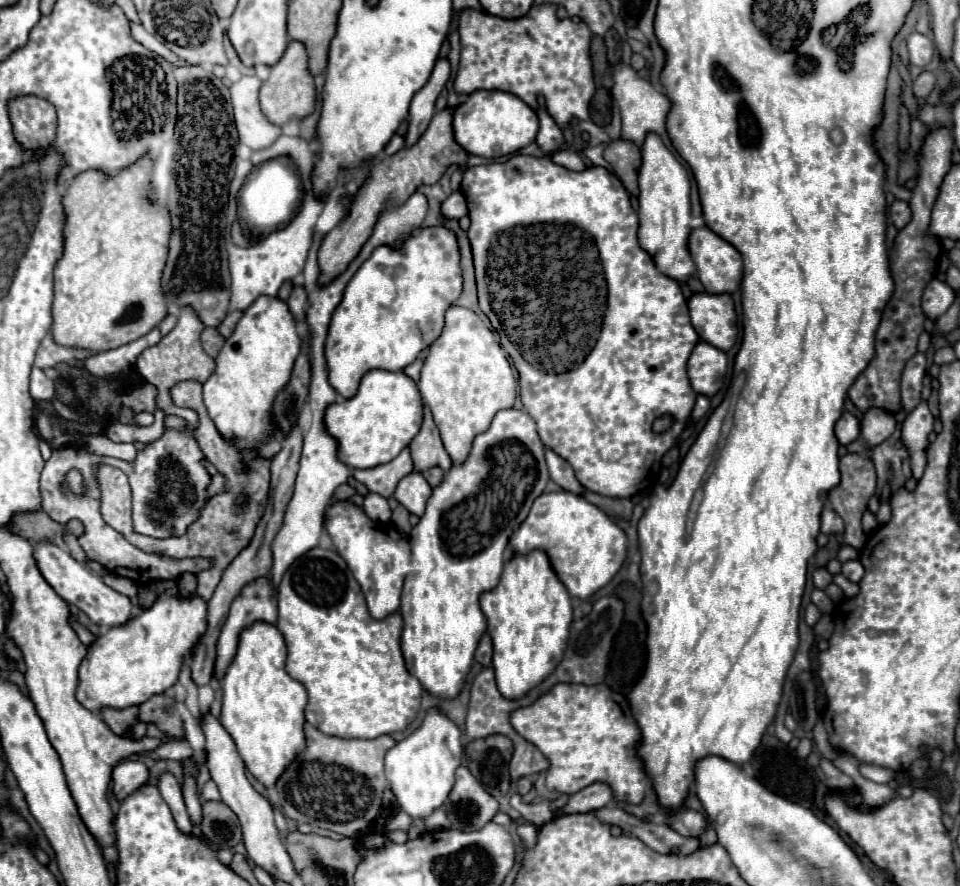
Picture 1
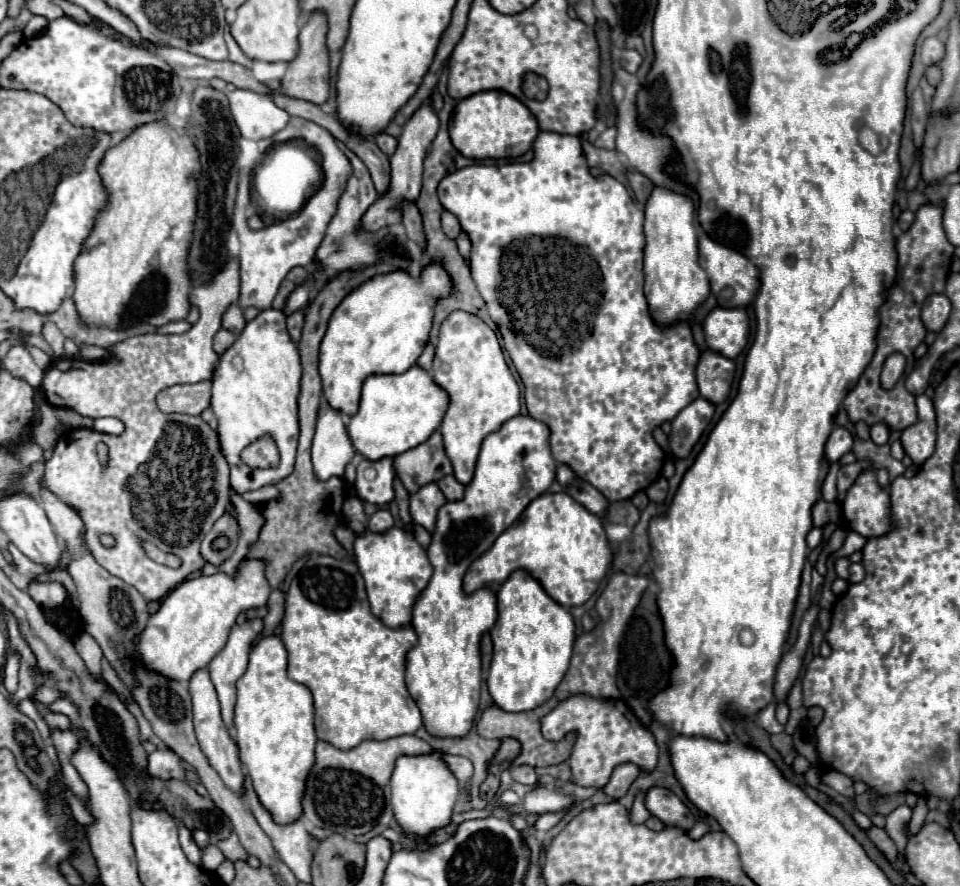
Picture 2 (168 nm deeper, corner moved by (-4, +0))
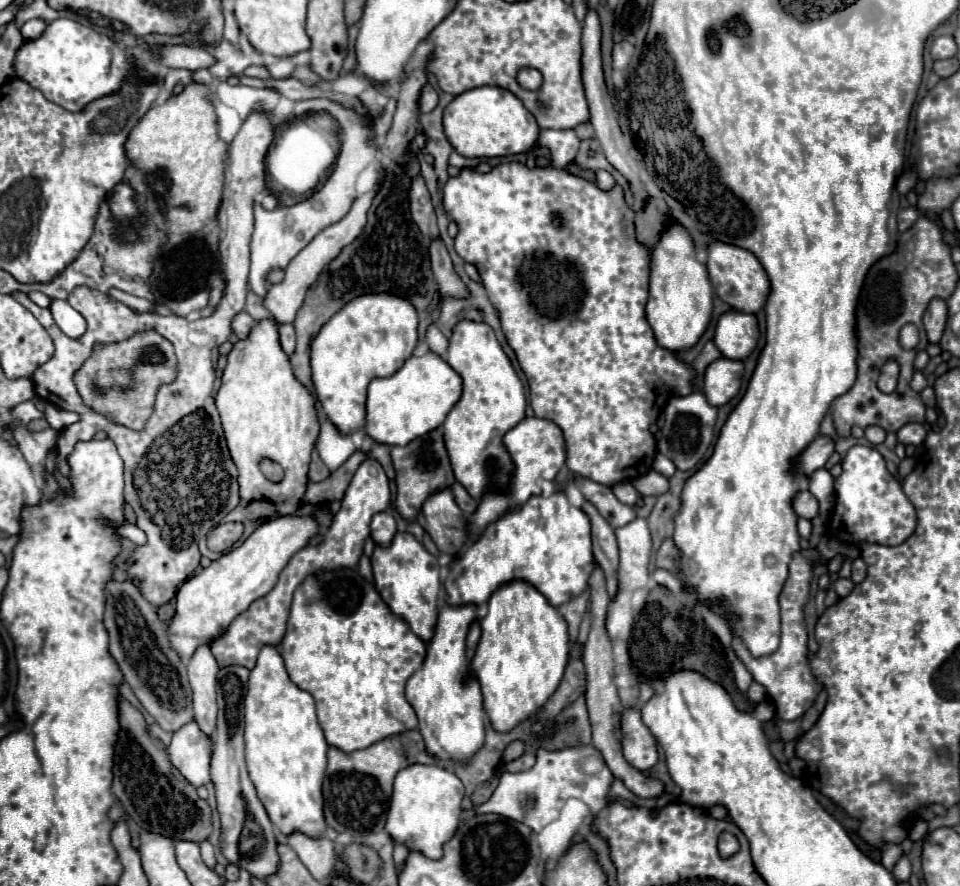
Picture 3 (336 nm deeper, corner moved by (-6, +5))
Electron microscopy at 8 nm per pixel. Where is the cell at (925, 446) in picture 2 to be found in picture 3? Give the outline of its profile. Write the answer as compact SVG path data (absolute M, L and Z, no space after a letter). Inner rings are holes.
M905 424L897 430L897 442L901 444L913 444L919 446L925 440L925 428L921 424Z

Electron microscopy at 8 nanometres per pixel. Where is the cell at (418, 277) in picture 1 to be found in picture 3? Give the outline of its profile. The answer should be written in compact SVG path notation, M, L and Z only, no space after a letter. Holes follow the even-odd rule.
M357 296L343 308L343 312L337 312L317 334L317 338L311 342L311 380L315 388L315 396L321 402L321 408L329 422L335 424L335 428L345 436L355 430L363 430L365 426L365 400L367 400L367 386L373 378L387 378L395 374L403 362L413 354L413 348L417 344L417 324L419 314L407 300L397 296Z

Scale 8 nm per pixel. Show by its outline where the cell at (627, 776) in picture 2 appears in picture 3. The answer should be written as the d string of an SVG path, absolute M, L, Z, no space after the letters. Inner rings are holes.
M633 706L623 712L621 718L621 744L623 744L623 756L625 760L641 770L647 772L657 762L657 740L653 738L651 730L641 722L639 706Z

